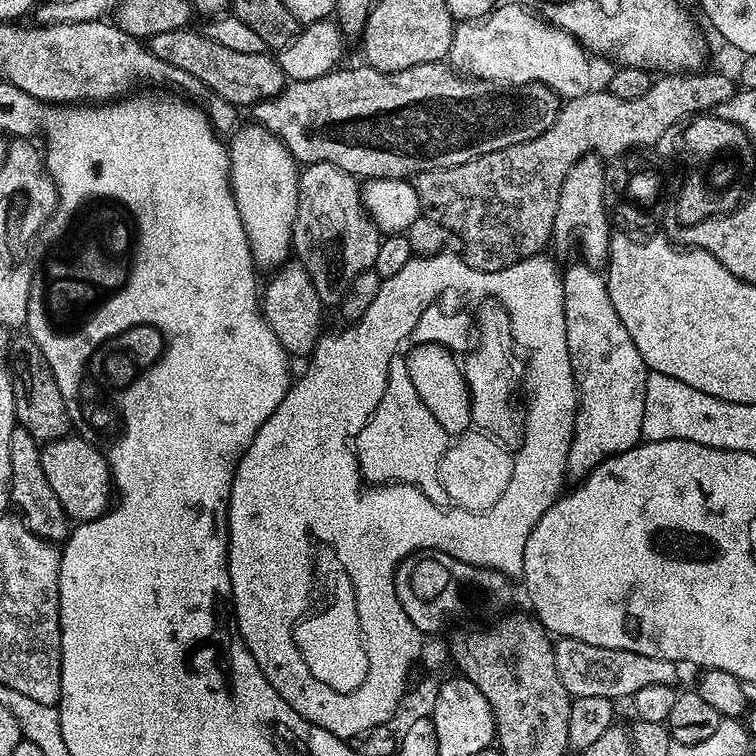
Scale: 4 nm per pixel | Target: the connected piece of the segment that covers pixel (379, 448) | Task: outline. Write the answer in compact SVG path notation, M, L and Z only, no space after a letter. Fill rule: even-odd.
M398 354L388 367L382 402L376 404L374 414L354 441L361 474L369 485L412 484L420 488L420 492L426 494L437 508L447 509L450 501L439 478L439 466L449 445L448 433L414 390L405 357Z

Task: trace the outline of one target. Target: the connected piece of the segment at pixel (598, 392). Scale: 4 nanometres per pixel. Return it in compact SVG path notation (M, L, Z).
M587 262L572 264L563 269L562 294L564 295L564 313L566 314L566 346L570 350L570 366L576 379L576 421L574 438L570 442L567 475L583 478L593 472L604 460L635 448L642 440L642 414L646 410L646 378L650 369L644 365L634 338L626 334L618 310L610 302L608 281L600 276L595 267Z

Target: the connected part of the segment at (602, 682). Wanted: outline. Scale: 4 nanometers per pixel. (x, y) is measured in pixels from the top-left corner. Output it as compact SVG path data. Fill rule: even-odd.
M560 638L554 644L554 666L562 686L566 686L573 698L606 698L613 702L627 701L646 687L672 686L676 680L677 661L666 658L650 658L646 654L634 654L630 650L614 650L602 646L590 646L590 642L578 642L574 638Z

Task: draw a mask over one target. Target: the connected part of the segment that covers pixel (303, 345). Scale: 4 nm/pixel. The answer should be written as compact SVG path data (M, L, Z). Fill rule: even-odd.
M285 262L271 273L272 276L262 288L262 311L264 320L274 330L278 342L289 357L311 357L316 344L322 335L320 327L324 324L325 305L321 304L314 290L314 282L310 282L310 274L298 262Z

